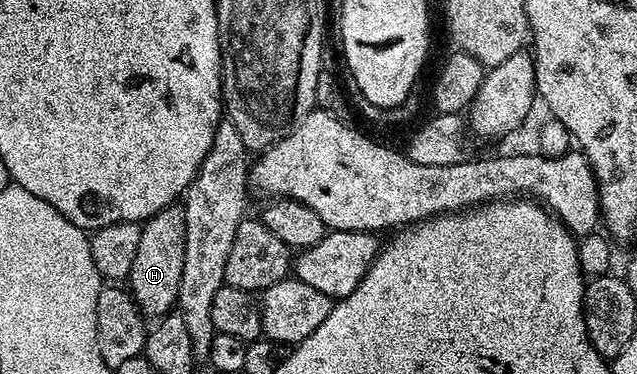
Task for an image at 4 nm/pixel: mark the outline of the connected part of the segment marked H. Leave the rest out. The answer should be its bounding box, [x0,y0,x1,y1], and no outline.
[128,203,186,318]

